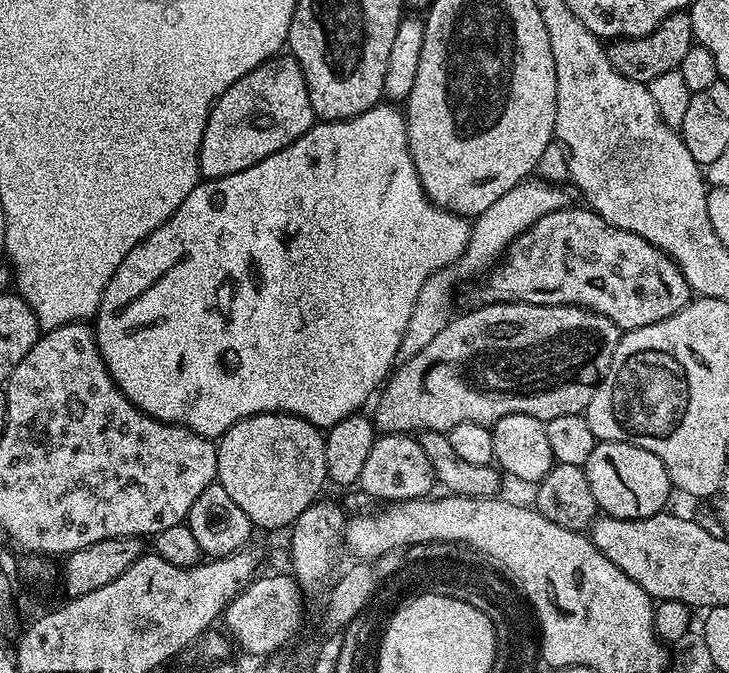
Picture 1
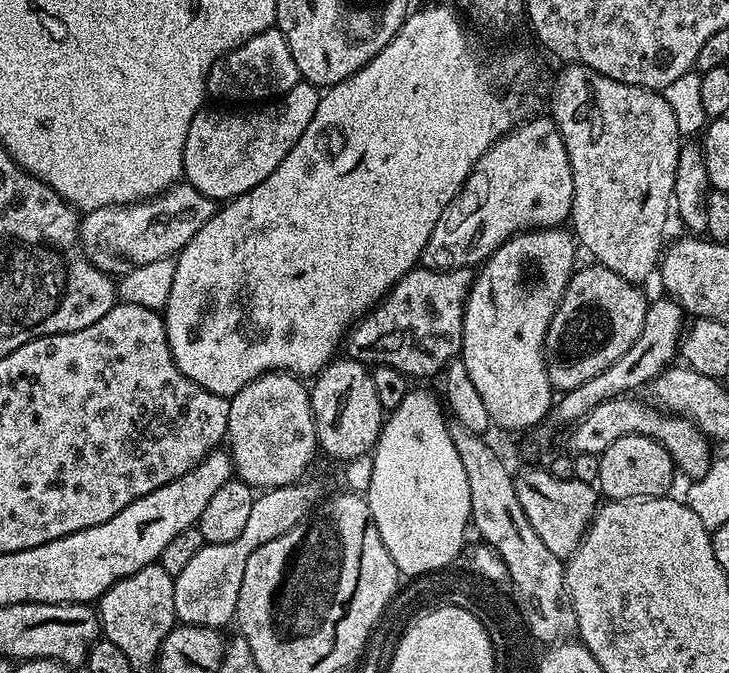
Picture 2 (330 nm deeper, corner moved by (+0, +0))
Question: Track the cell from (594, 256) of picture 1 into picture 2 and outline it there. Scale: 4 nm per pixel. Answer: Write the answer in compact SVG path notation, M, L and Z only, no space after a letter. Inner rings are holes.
M423 266L413 268L384 295L384 299L376 307L371 308L349 328L346 337L347 359L359 360L369 366L390 366L409 378L439 377L460 355L464 337L464 304L468 301L468 291L472 289L473 279L472 268L451 268L445 272Z

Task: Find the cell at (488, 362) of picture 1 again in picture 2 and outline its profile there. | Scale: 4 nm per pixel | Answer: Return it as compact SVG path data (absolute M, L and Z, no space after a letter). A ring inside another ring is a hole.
M598 263L589 265L589 268L577 267L573 272L544 339L548 377L553 389L561 393L582 386L582 382L590 382L590 378L618 362L618 358L638 342L646 322L650 300L644 297L645 289Z

